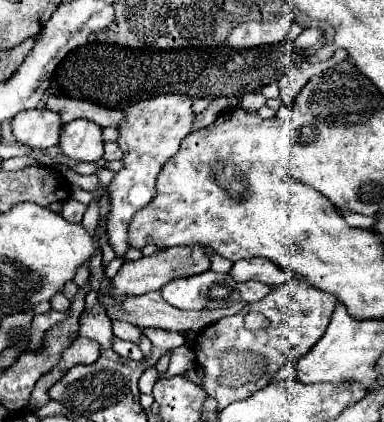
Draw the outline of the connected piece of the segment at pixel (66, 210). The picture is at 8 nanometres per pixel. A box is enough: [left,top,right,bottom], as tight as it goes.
[61,198,87,222]

